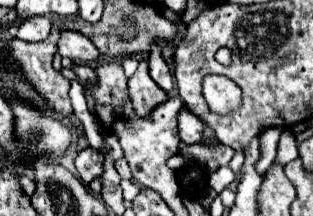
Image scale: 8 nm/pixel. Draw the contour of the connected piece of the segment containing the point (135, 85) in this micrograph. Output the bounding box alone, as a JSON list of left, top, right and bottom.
[129,60,167,116]

